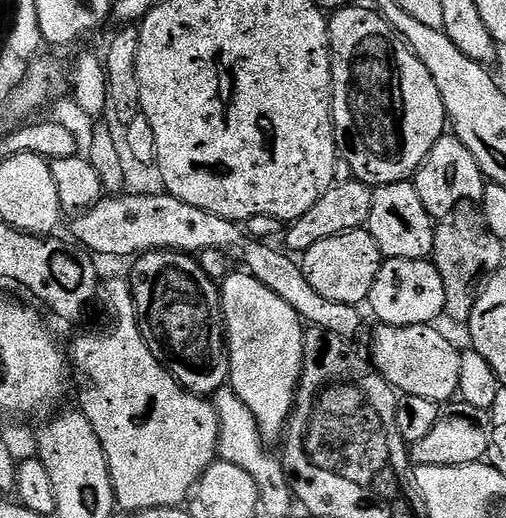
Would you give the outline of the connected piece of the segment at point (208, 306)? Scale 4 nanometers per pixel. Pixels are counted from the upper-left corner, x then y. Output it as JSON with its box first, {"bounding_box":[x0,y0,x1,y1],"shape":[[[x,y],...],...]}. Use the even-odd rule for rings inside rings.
{"bounding_box":[130,250,229,397],"shape":[[[155,250],[146,251],[135,260],[136,263],[132,267],[132,275],[130,274],[130,282],[132,285],[132,303],[136,307],[136,320],[140,326],[142,337],[146,341],[146,345],[150,349],[150,353],[154,353],[154,357],[158,357],[158,361],[171,373],[179,383],[192,391],[195,395],[201,397],[212,397],[216,394],[219,387],[225,386],[229,382],[228,373],[228,337],[224,325],[224,308],[220,306],[221,288],[218,286],[217,280],[206,277],[206,273],[200,268],[199,262],[191,254],[174,251],[174,250]]]}

